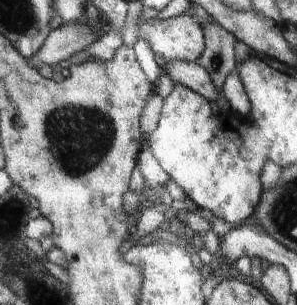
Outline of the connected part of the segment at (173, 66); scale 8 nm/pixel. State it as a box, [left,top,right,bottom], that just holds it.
[160,60,218,101]

